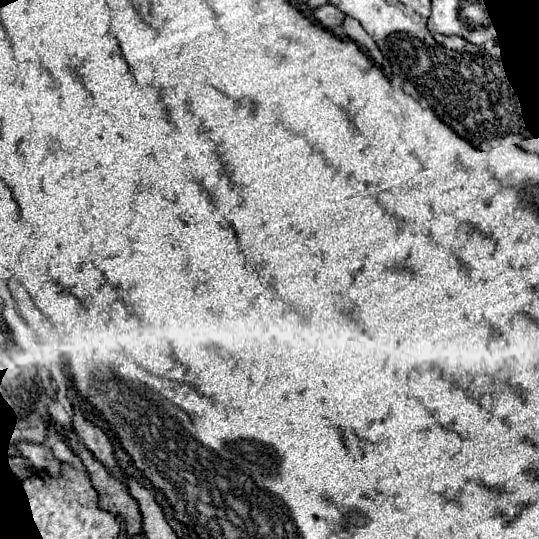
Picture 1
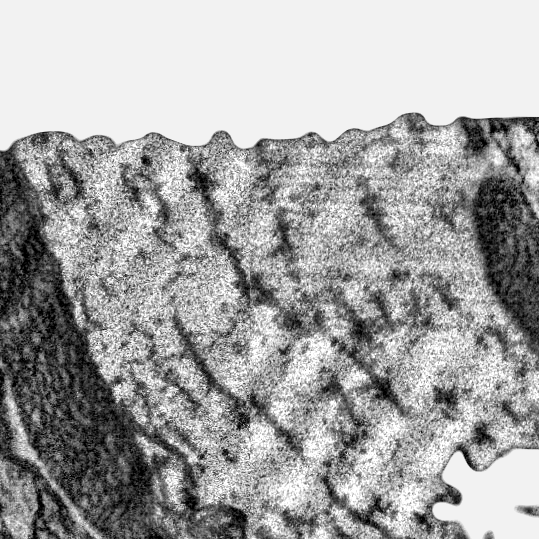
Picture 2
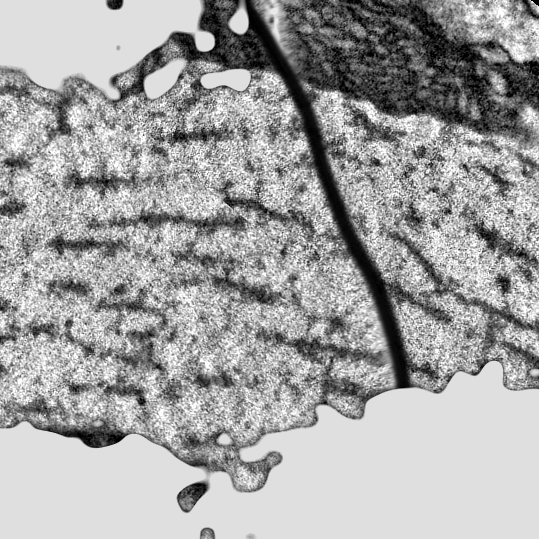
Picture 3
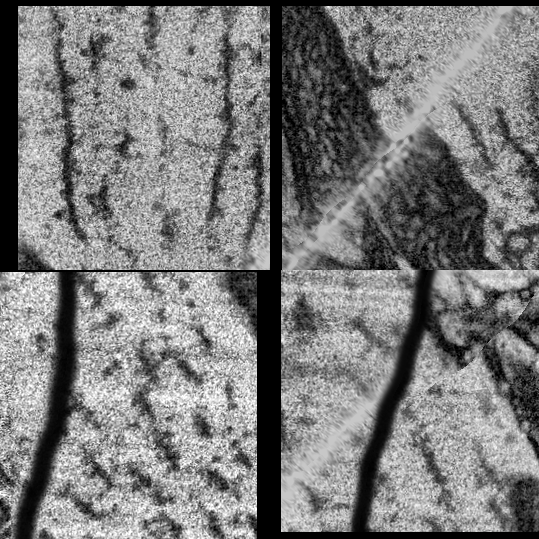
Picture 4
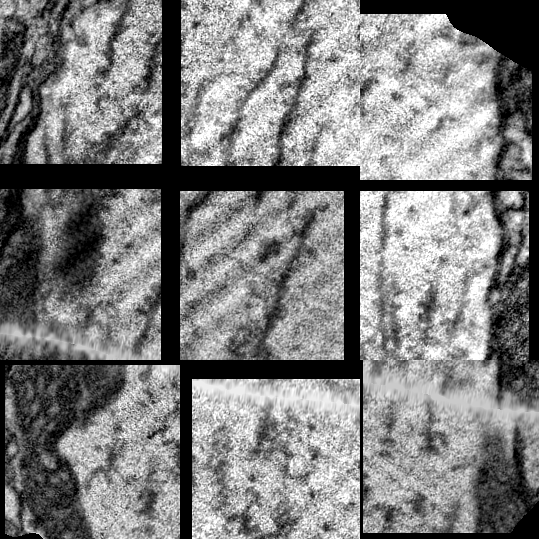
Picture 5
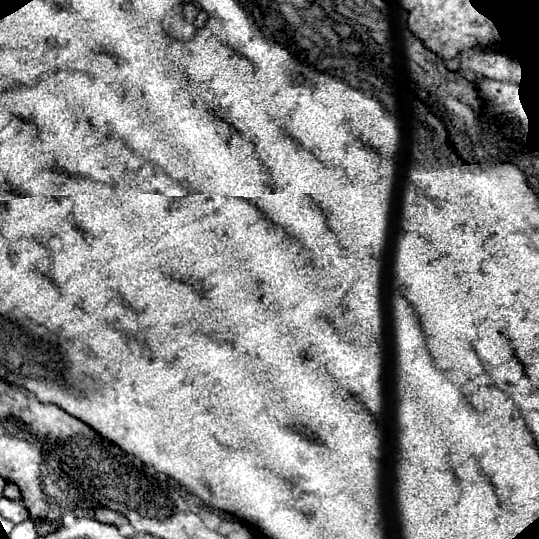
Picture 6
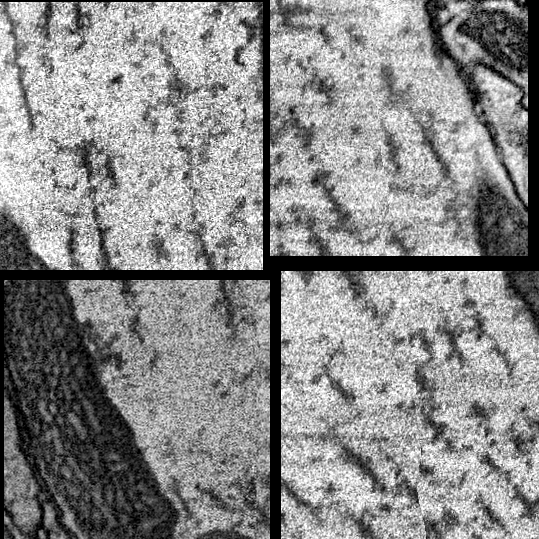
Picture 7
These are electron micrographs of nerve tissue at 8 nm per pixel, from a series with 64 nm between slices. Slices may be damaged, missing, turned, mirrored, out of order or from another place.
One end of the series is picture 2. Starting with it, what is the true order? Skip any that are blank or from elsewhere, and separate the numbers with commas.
2, 3, 7, 4, 6, 1, 5

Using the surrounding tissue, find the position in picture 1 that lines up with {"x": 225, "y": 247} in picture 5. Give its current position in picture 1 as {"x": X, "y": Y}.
{"x": 238, "y": 263}

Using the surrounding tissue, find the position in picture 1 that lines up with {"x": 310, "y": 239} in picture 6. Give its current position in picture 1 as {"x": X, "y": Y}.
{"x": 268, "y": 294}

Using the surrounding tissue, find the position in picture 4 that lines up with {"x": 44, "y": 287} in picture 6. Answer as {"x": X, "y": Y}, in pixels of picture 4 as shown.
{"x": 222, "y": 351}

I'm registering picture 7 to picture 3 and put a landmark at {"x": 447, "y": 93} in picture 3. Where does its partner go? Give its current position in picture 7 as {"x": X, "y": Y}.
{"x": 8, "y": 250}

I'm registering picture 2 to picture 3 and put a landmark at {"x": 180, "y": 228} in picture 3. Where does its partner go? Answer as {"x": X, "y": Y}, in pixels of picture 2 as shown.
{"x": 298, "y": 379}

